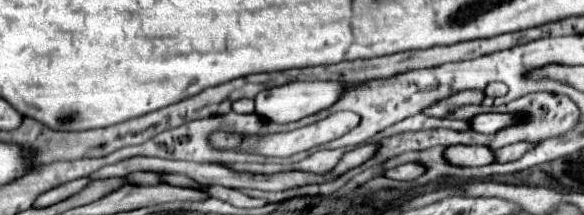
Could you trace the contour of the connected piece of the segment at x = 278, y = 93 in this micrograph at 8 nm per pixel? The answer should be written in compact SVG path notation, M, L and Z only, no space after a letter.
M296 81L296 83L286 83L280 87L272 87L270 91L262 91L256 95L256 115L274 121L274 123L290 123L298 121L302 117L308 117L312 113L318 113L332 103L338 101L338 95L342 93L346 85L334 83L334 81Z

